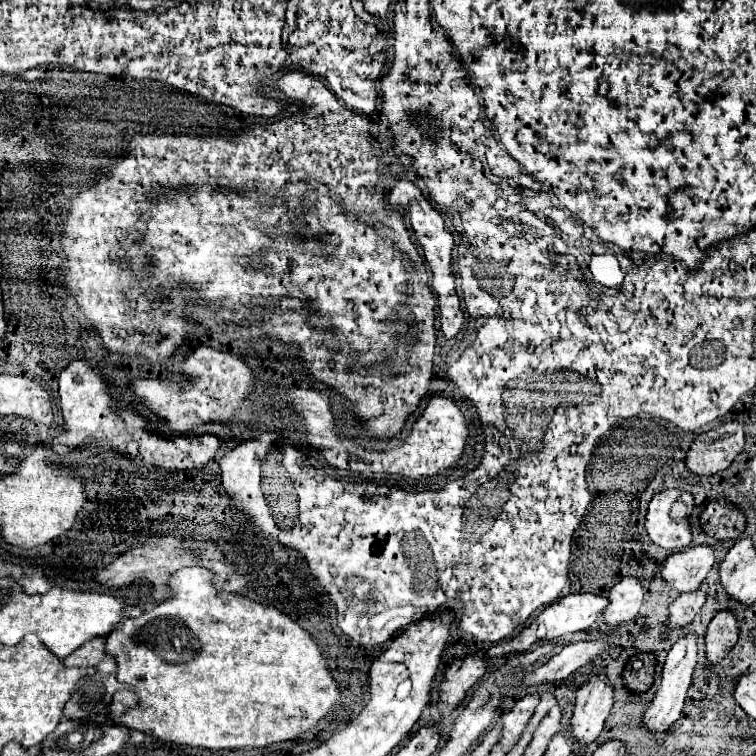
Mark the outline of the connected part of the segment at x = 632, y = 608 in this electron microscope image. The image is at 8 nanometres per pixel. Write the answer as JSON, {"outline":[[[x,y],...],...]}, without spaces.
{"outline":[[[624,578],[618,584],[614,584],[608,592],[608,606],[604,608],[602,620],[608,628],[616,630],[622,624],[636,618],[642,606],[642,582],[638,578]]]}

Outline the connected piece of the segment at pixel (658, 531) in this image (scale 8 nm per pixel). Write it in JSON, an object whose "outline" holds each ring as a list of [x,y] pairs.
{"outline":[[[684,490],[658,492],[646,512],[646,534],[664,550],[684,550],[692,540],[690,512],[694,508],[692,494]]]}

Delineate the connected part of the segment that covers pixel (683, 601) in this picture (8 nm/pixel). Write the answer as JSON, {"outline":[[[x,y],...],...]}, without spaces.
{"outline":[[[702,590],[678,596],[668,608],[668,618],[664,622],[664,628],[666,630],[686,628],[694,620],[694,616],[700,612],[704,602],[706,602],[706,594]]]}

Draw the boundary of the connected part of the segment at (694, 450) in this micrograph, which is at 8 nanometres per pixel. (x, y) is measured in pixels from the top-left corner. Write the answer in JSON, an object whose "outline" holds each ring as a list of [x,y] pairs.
{"outline":[[[724,422],[720,428],[700,434],[686,452],[686,468],[696,476],[712,476],[726,470],[744,448],[744,426]]]}

